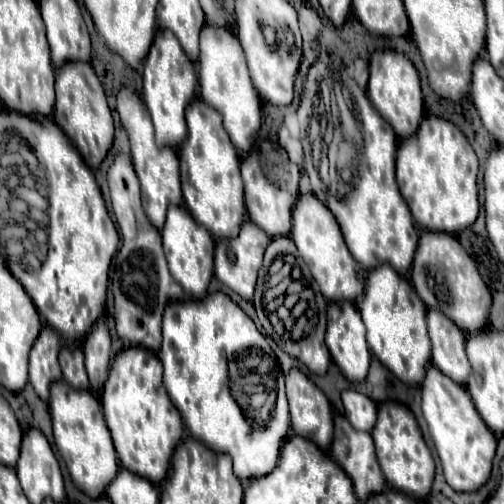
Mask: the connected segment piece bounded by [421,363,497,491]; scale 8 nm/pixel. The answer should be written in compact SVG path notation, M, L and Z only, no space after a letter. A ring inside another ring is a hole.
M431 363L427 365L427 375L421 383L421 391L423 415L429 425L429 435L439 453L447 483L455 491L477 491L491 475L491 463L497 447L495 435L491 429L487 429L487 425L483 425L483 419L479 417L467 389L451 381Z

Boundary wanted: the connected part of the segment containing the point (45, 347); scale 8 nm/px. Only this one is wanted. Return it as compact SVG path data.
M43 327L41 335L37 337L31 357L29 357L29 381L39 393L41 399L47 401L49 385L61 379L61 367L57 361L61 349L61 337L51 327Z

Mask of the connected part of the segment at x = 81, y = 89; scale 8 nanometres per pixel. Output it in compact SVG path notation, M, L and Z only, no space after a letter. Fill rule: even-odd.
M65 61L55 77L57 101L53 107L53 119L67 133L73 145L83 155L91 169L97 169L105 159L113 141L113 117L105 99L101 81L97 79L93 67L85 61Z

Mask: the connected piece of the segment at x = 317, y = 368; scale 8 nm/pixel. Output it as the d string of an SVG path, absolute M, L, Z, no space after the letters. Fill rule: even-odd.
M321 321L307 337L303 337L299 341L283 341L281 339L281 347L291 357L301 359L309 367L309 371L313 371L317 375L325 375L331 355L329 355L329 349L327 349L323 337L325 337L325 325Z

